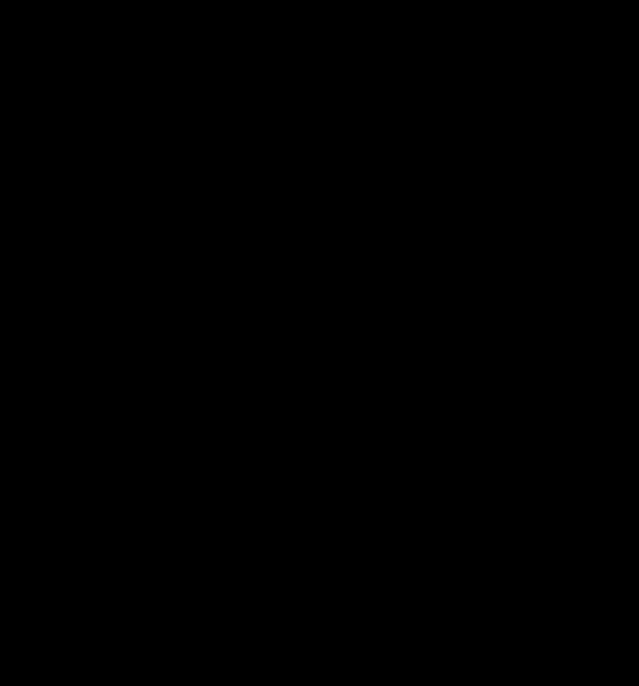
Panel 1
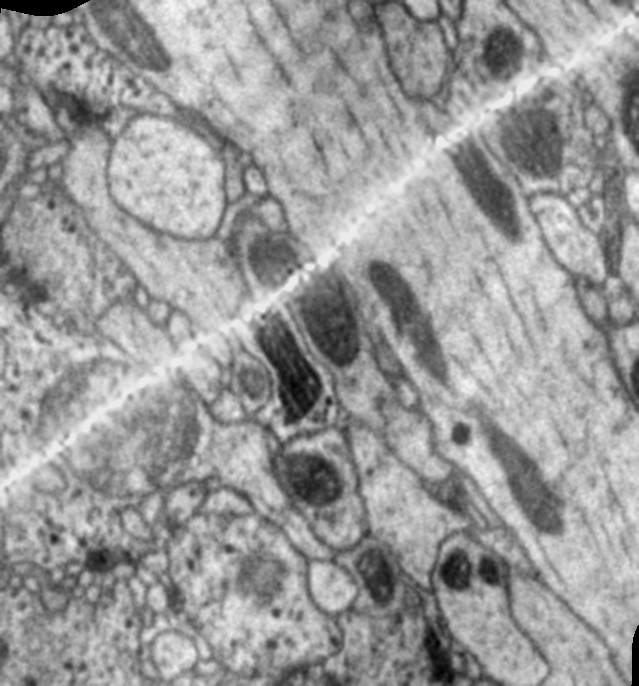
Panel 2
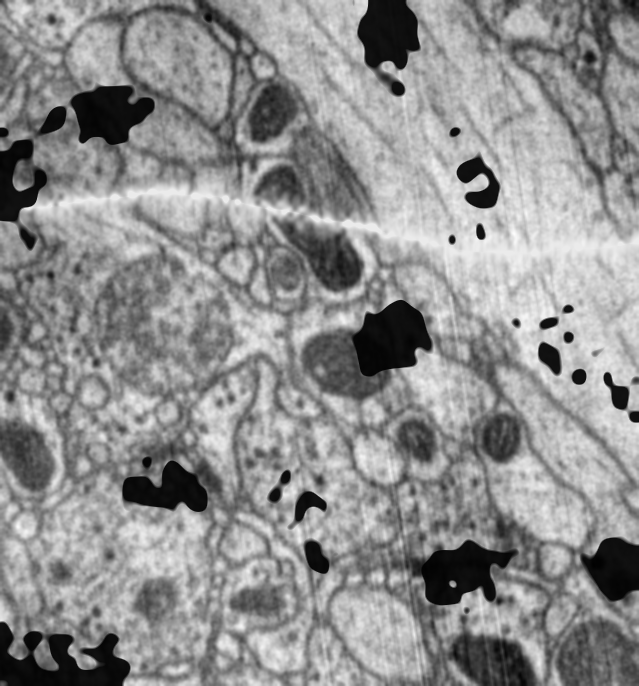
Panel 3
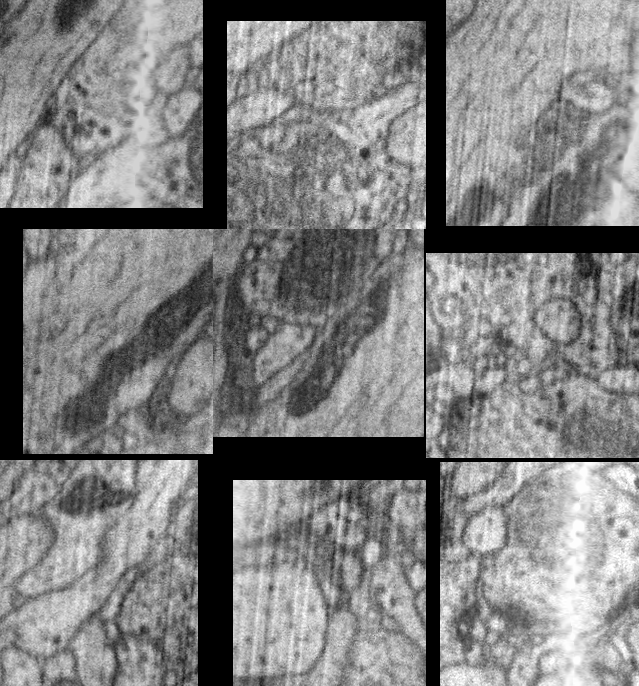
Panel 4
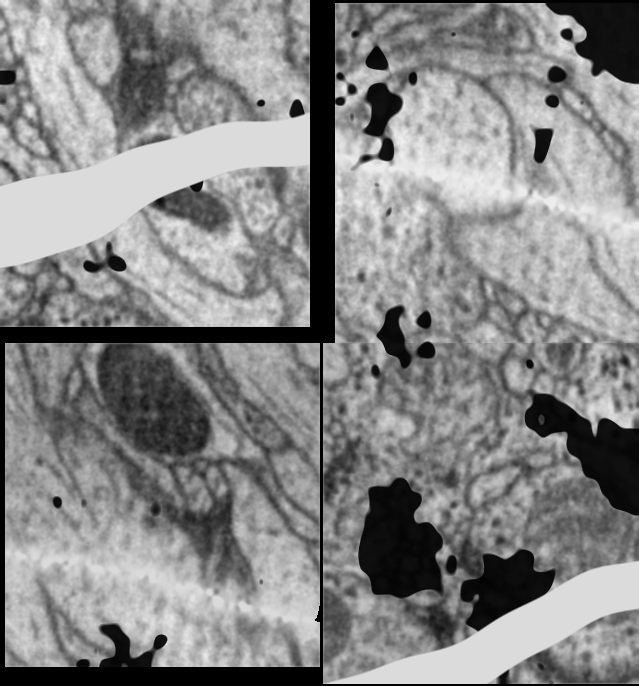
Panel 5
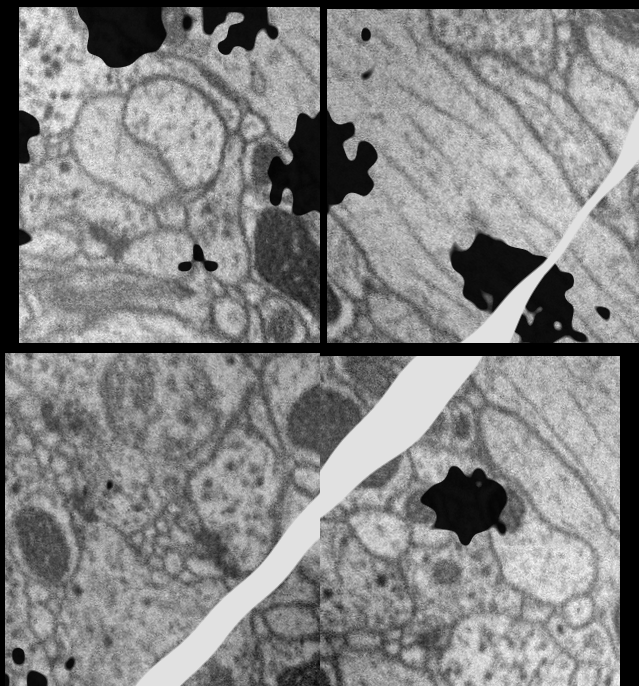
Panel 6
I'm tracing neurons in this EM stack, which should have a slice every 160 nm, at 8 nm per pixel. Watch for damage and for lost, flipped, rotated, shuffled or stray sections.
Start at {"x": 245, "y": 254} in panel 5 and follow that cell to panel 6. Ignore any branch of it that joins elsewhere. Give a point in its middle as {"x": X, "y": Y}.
{"x": 554, "y": 565}

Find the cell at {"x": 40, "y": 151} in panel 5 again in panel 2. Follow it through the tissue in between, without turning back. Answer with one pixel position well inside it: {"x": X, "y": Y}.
{"x": 319, "y": 474}

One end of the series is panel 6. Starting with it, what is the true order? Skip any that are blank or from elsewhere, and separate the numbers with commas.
6, 3, 2, 4, 5

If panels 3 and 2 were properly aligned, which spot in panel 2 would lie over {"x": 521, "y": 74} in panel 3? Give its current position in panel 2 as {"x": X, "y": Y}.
{"x": 521, "y": 206}

